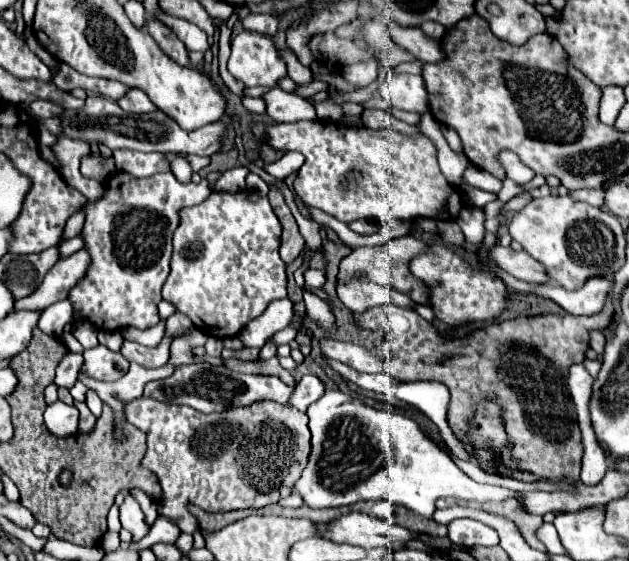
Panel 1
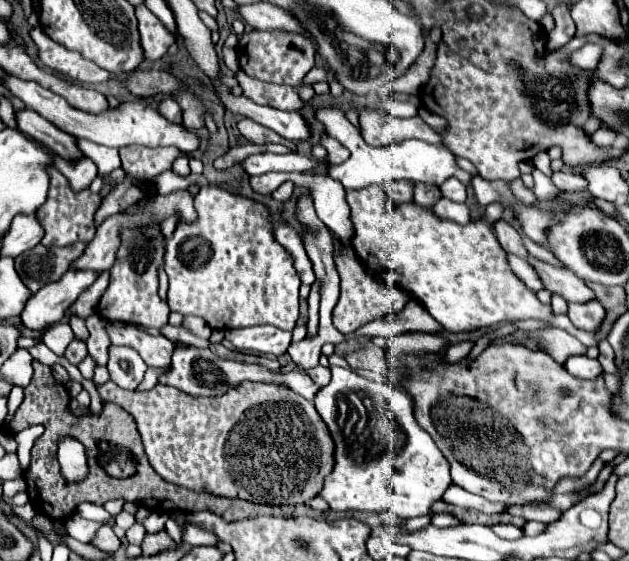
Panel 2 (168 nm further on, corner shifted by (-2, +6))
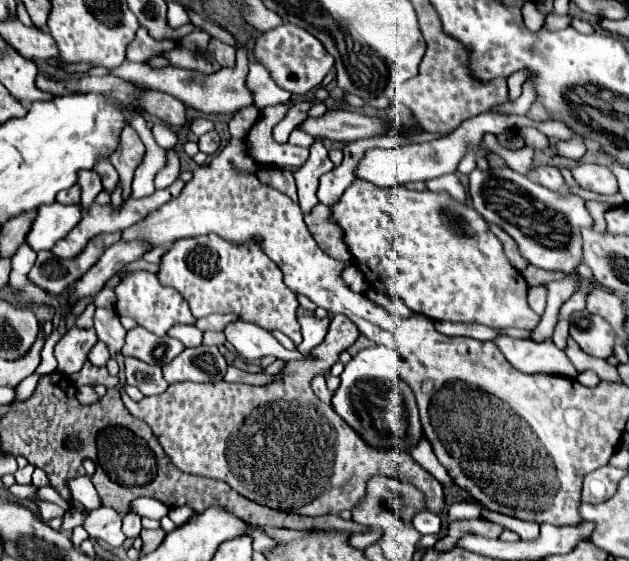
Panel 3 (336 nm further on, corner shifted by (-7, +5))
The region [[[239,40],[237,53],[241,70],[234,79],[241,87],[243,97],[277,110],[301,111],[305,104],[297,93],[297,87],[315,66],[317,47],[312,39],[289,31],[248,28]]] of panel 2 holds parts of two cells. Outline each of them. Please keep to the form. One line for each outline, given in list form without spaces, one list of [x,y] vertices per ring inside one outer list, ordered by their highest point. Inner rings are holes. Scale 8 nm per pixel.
[[[248,28],[240,36],[238,57],[241,70],[262,82],[300,87],[308,71],[315,66],[317,47],[312,39],[289,31]]]
[[[243,70],[235,75],[236,84],[243,91],[243,97],[249,98],[255,104],[270,106],[277,110],[294,112],[304,108],[304,102],[297,93],[297,88],[287,85],[262,82],[257,78],[251,78]]]

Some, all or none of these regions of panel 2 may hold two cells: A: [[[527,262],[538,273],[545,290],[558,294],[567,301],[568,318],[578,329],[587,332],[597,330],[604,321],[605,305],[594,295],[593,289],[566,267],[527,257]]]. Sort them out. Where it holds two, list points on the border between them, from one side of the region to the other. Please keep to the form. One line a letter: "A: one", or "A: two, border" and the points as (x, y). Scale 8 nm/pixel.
A: two, border (595, 297), (582, 302), (567, 302)

